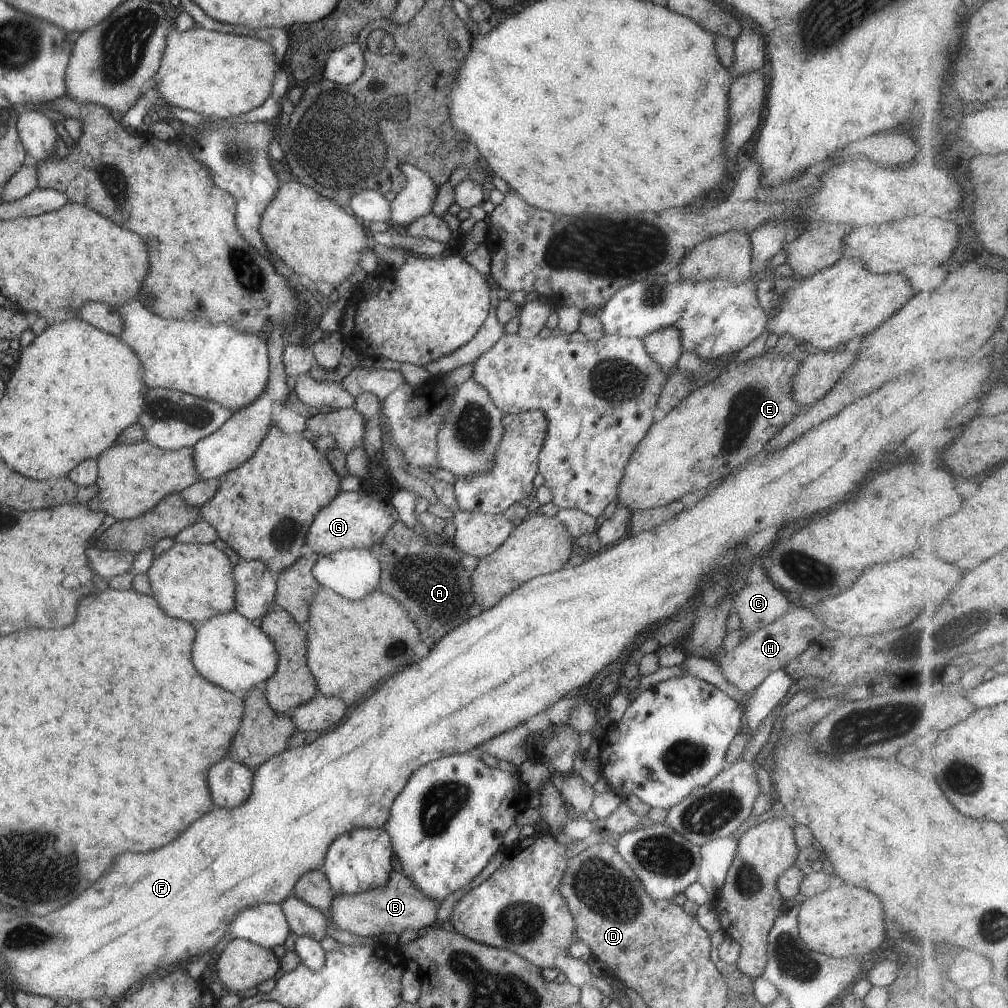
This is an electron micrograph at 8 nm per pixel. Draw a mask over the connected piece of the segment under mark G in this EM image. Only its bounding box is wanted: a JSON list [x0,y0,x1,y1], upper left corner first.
[305,490,398,557]

